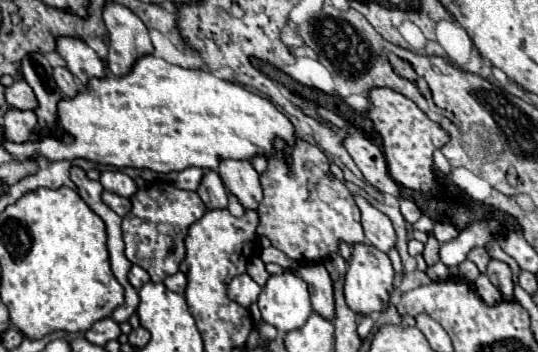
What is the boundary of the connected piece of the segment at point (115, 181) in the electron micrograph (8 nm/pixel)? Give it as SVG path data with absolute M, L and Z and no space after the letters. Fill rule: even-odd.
M103 172L101 174L101 180L103 188L107 192L113 192L113 194L119 194L119 196L125 196L125 198L131 198L135 192L137 192L137 184L123 172Z

